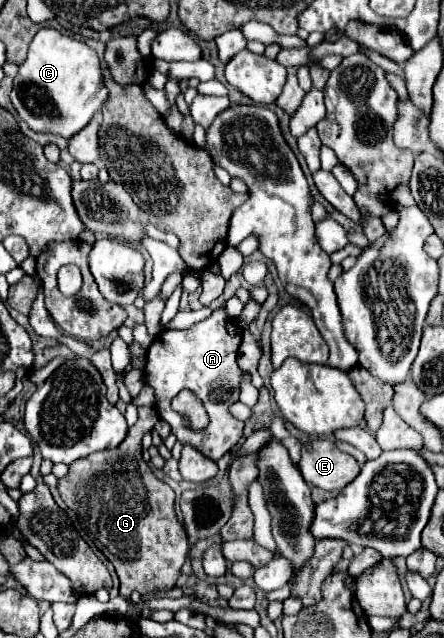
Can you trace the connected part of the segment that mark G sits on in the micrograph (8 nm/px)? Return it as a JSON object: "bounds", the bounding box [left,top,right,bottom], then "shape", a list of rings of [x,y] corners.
{"bounds":[57,407,189,609],"shape":[[[139,407],[139,419],[129,427],[119,447],[77,459],[57,483],[63,503],[77,513],[87,537],[113,563],[121,581],[121,597],[129,601],[129,609],[135,607],[131,601],[135,591],[141,595],[169,591],[179,579],[189,553],[187,533],[175,513],[173,489],[159,481],[141,459],[141,437],[157,421],[157,413],[151,407]]]}

